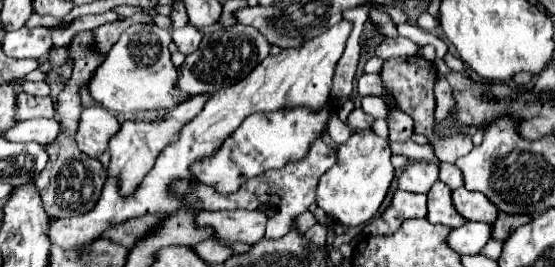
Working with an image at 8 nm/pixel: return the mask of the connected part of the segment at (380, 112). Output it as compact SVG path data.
M364 96L361 100L361 107L364 112L375 118L386 119L388 110L386 104L377 96Z

